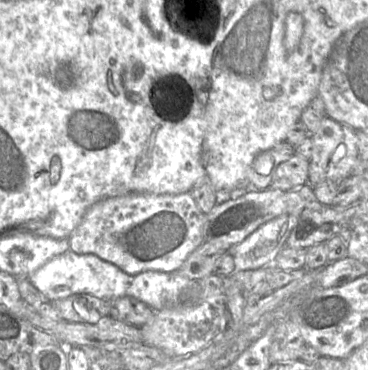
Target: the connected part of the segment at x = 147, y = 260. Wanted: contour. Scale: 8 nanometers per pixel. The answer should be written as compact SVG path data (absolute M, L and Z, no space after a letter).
M189 192L177 194L130 193L108 197L92 204L68 236L69 250L93 254L129 275L144 271L173 272L181 268L188 256L204 242L206 215Z

